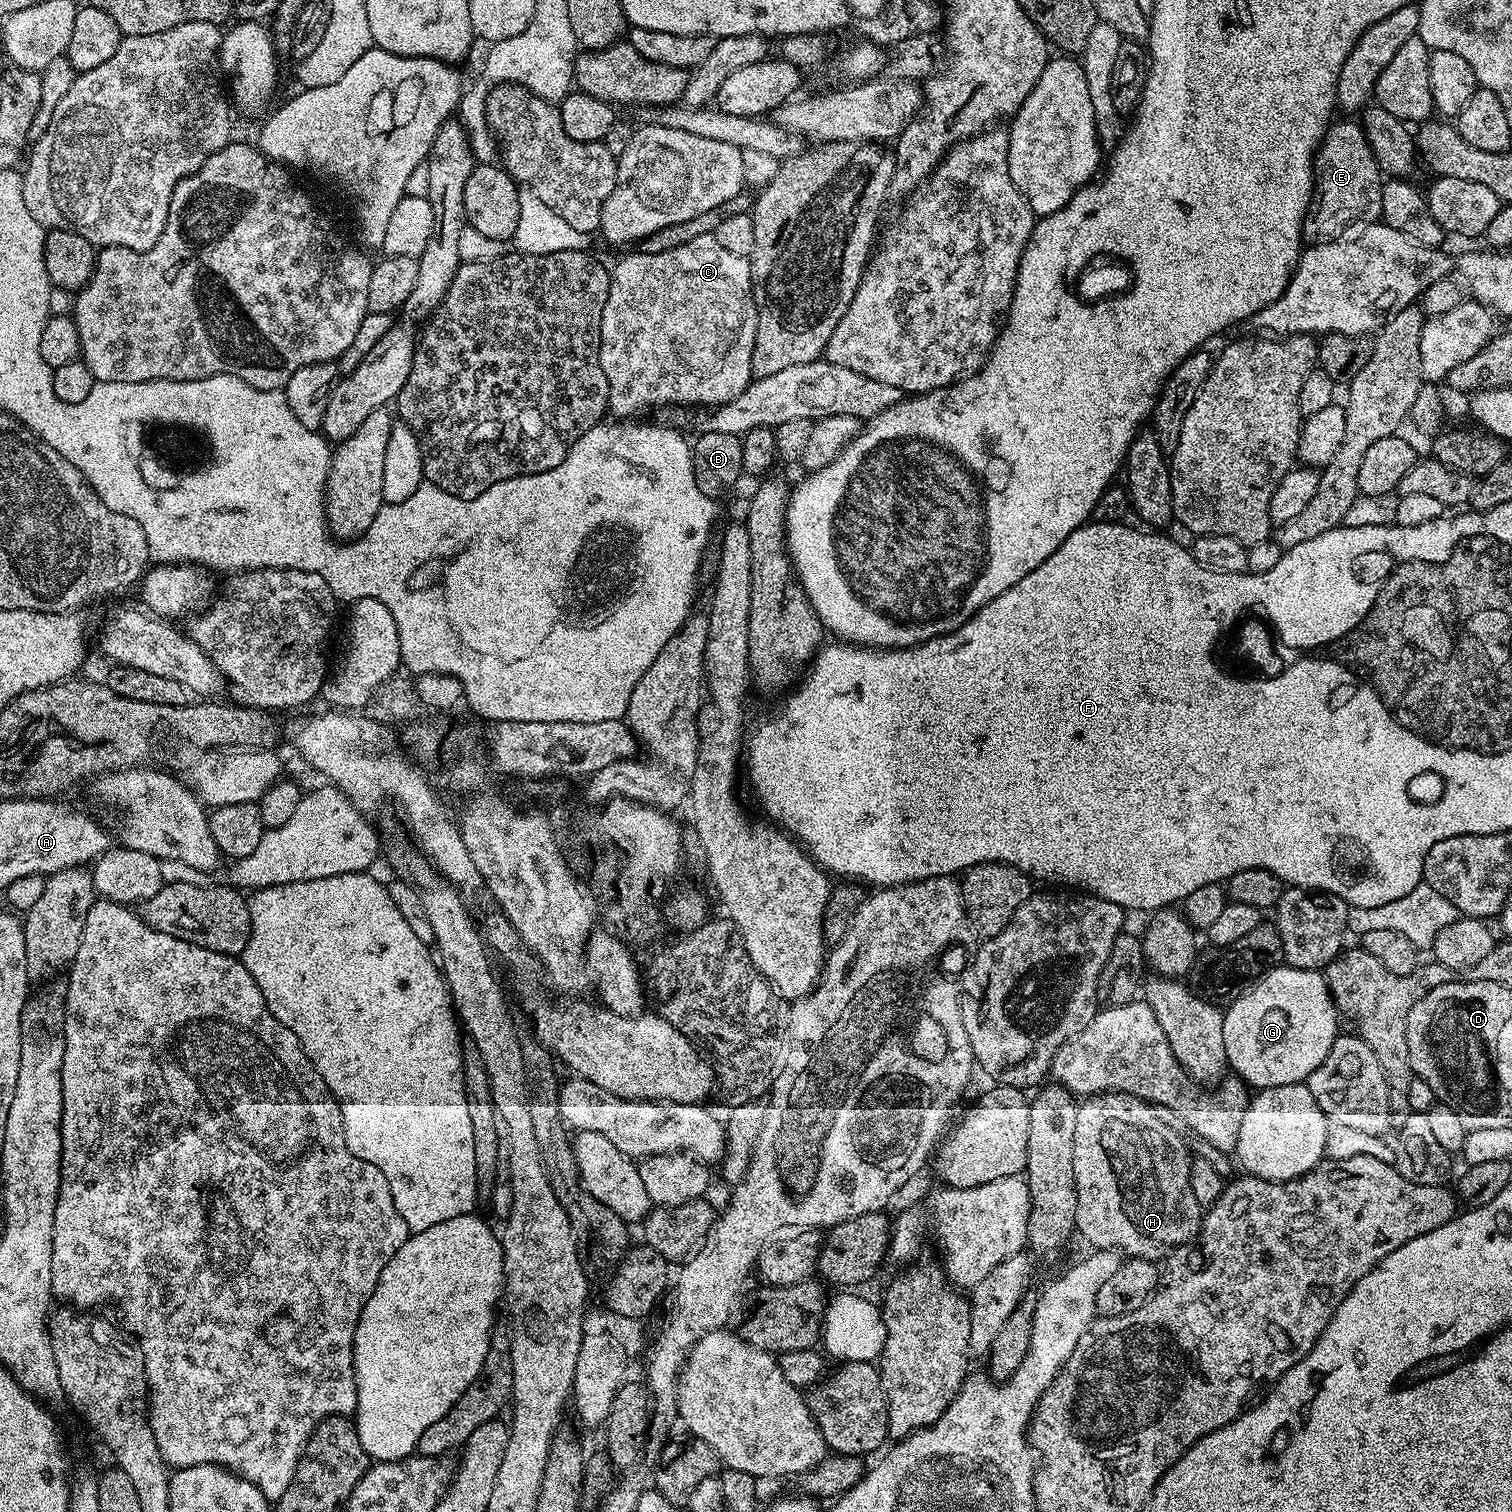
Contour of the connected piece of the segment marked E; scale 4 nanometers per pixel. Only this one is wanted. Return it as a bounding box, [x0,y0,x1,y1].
[1302,118,1384,245]

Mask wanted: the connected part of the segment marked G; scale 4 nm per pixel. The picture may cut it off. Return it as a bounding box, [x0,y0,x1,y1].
[1222,966,1342,1090]

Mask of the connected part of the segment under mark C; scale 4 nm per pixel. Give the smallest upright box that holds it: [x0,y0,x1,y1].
[600,235,756,418]

